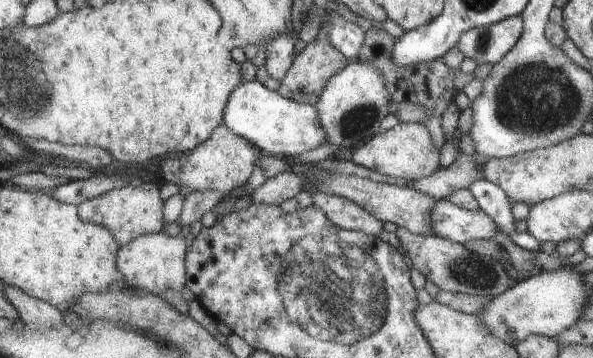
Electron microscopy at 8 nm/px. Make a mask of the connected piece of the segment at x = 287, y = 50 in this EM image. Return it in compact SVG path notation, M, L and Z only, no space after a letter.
M281 34L266 45L268 57L265 66L271 77L280 81L285 76L295 58L294 46L290 34Z

